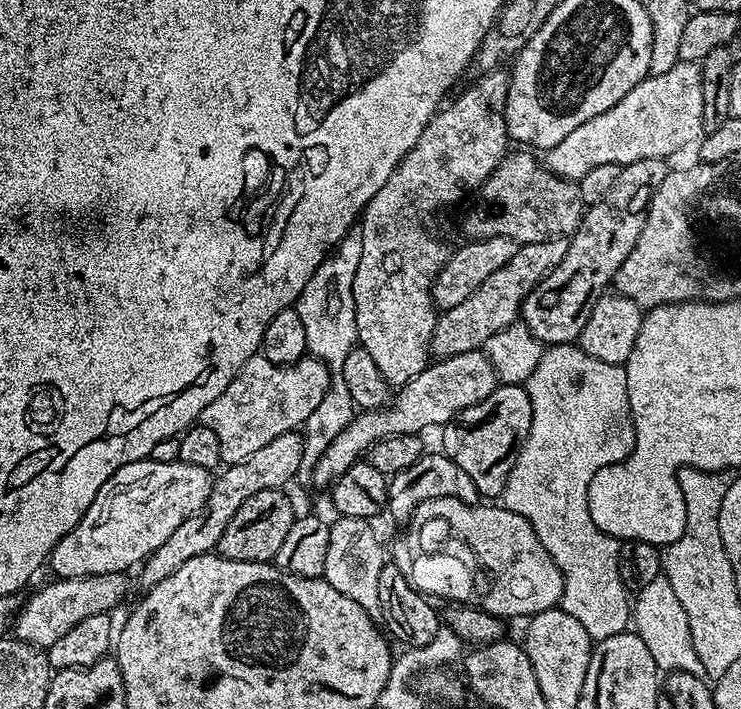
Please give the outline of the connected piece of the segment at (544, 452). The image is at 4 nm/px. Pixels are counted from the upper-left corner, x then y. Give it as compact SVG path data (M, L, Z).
M575 343L554 344L545 347L526 387L532 421L528 437L524 439L510 470L502 504L514 510L514 514L522 514L522 518L534 526L534 534L542 546L546 546L550 558L554 558L564 579L559 607L564 608L566 614L578 618L578 622L586 626L586 634L590 634L594 642L599 642L625 631L630 624L630 592L620 578L621 541L603 533L594 524L587 509L587 491L594 474L604 466L622 462L634 450L638 433L632 421L626 370L623 364L598 362L598 358L590 358L590 354L583 352Z

